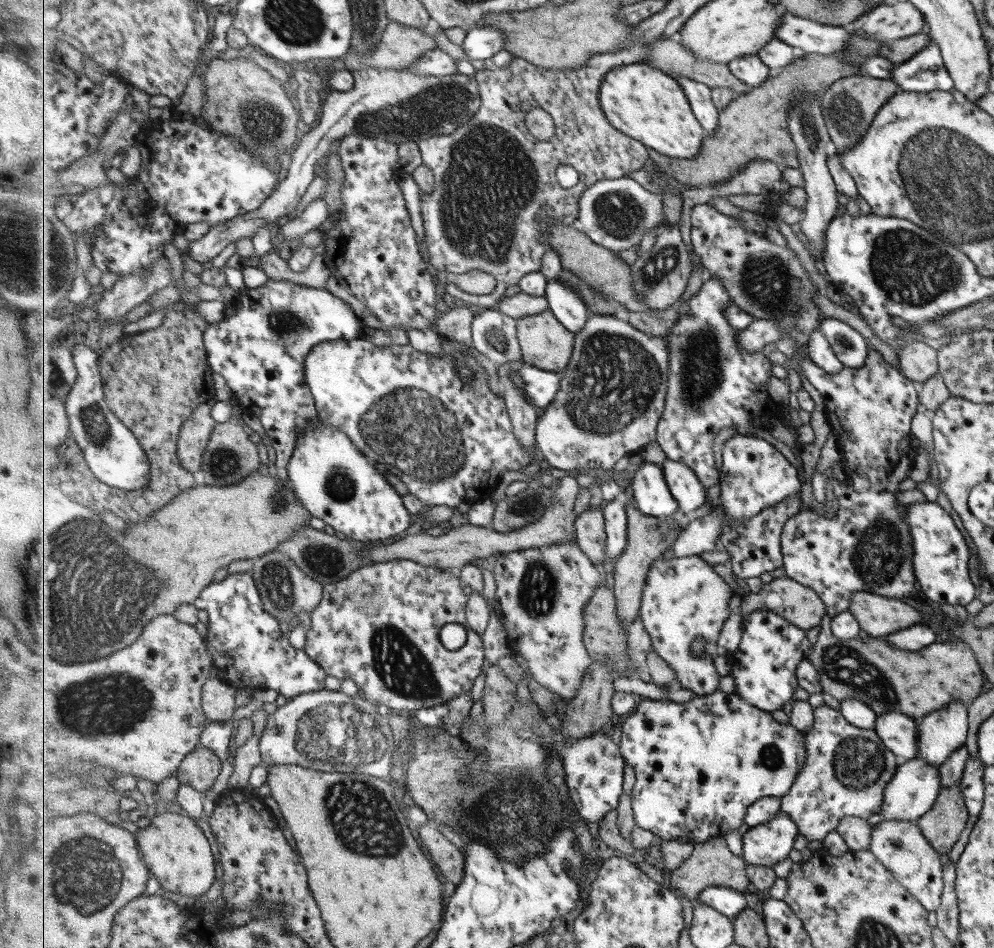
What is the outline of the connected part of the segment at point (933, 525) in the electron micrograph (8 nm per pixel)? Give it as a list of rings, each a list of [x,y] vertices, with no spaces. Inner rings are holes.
[[[928,501],[908,505],[908,510],[903,514],[903,517],[905,517],[905,523],[909,525],[909,533],[911,533],[911,547],[913,547],[911,565],[913,565],[913,575],[915,575],[919,597],[927,602],[933,601],[939,604],[960,604],[961,606],[969,604],[976,597],[976,591],[969,578],[967,568],[969,547],[965,543],[963,534],[955,526],[953,518],[937,503]]]

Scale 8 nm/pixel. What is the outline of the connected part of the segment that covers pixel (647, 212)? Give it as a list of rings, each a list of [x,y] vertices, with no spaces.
[[[628,176],[603,179],[589,187],[581,197],[580,216],[575,225],[596,244],[615,253],[622,252],[639,245],[643,236],[659,223],[662,223],[662,227],[670,225],[666,222],[663,197],[663,194],[645,190],[637,180]]]

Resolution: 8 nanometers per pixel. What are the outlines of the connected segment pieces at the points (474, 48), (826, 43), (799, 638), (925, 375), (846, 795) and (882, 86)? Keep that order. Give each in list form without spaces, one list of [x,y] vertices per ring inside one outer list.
[[[494,26],[475,27],[466,34],[462,48],[469,59],[487,63],[505,49],[505,33]]]
[[[789,11],[783,13],[783,20],[784,24],[775,38],[779,37],[798,51],[823,55],[847,51],[849,34],[841,27],[808,21]]]
[[[767,609],[753,611],[751,615],[744,618],[741,642],[737,649],[731,653],[731,658],[735,660],[730,674],[736,686],[735,692],[760,710],[770,711],[771,713],[775,710],[783,711],[783,706],[795,698],[795,690],[800,686],[800,679],[797,678],[797,668],[799,668],[801,661],[808,658],[811,648],[811,643],[805,637],[805,631],[786,619],[784,615]]]
[[[909,341],[896,351],[897,371],[917,386],[936,374],[936,350],[919,341]]]
[[[821,704],[821,706],[813,708],[812,716],[814,719],[812,728],[807,733],[804,733],[805,751],[808,752],[808,758],[805,762],[806,764],[804,765],[804,769],[801,770],[801,775],[797,778],[797,783],[793,786],[792,792],[787,794],[787,796],[782,797],[782,812],[789,814],[789,817],[791,817],[793,821],[797,823],[800,830],[800,836],[804,836],[807,843],[823,841],[825,835],[829,834],[829,831],[835,830],[836,826],[840,824],[840,820],[843,817],[859,817],[866,820],[872,814],[877,814],[877,812],[880,812],[881,802],[883,800],[883,789],[891,781],[896,767],[900,762],[893,753],[886,750],[885,746],[882,746],[882,743],[879,741],[879,738],[873,729],[864,730],[859,727],[852,726],[851,723],[848,723],[847,720],[844,719],[844,716],[841,715],[839,711],[832,710],[831,707]]]
[[[861,74],[840,78],[831,83],[820,98],[820,110],[836,152],[843,153],[853,143],[861,140],[877,110],[898,91],[899,86],[891,79],[871,78]]]

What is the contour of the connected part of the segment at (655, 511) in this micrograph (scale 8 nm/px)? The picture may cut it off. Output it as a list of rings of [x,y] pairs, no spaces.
[[[645,463],[633,469],[633,497],[643,514],[660,519],[681,517],[679,504],[669,488],[664,468],[657,463]]]

